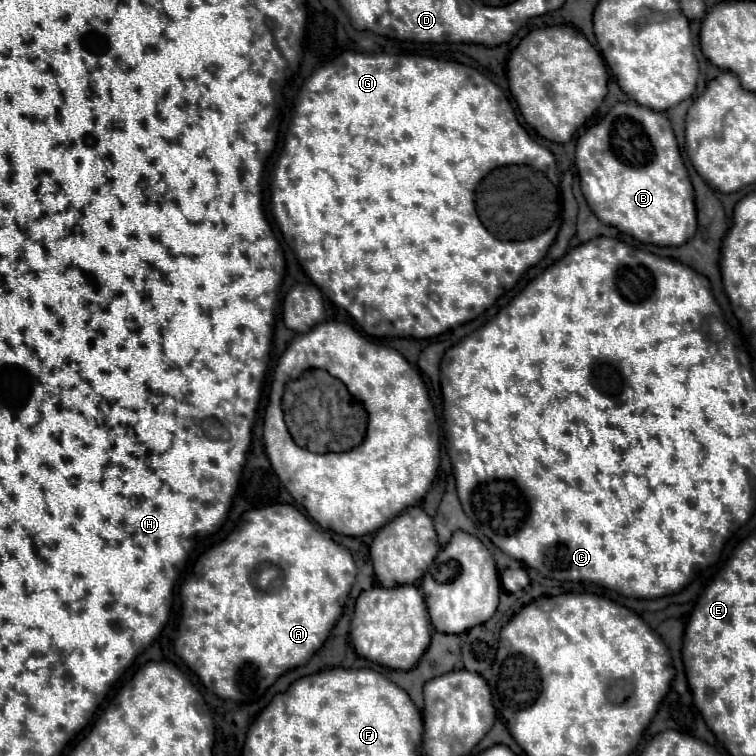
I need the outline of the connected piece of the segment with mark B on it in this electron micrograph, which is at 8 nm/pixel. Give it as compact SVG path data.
M618 102L596 126L588 128L578 138L576 168L584 198L588 186L586 202L590 210L604 224L616 226L620 232L634 236L642 243L656 246L682 246L694 236L696 232L694 188L680 158L672 126L662 112L646 110L646 106L638 106L636 102Z

